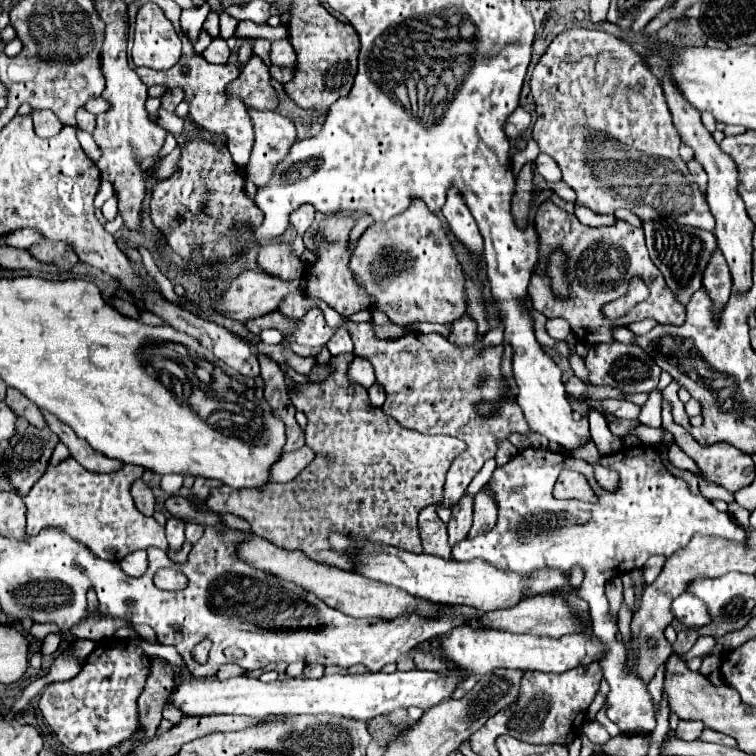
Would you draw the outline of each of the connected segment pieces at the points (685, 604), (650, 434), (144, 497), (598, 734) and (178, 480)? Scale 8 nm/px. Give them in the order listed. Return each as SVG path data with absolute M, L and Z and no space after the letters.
M680 594L672 602L672 614L686 628L700 628L710 622L710 614L708 614L708 608L704 606L704 602L690 594Z
M650 426L636 428L636 436L642 440L642 444L650 444L650 446L660 442L660 438L664 438L664 432L666 432L664 426L660 426L660 428L650 428Z
M136 480L136 484L132 484L130 492L132 492L132 498L134 498L136 508L142 514L152 516L152 512L154 512L154 496L152 496L152 490L142 480Z
M592 720L590 724L584 724L582 732L584 732L584 734L588 736L588 740L592 740L592 742L608 742L608 738L610 738L610 734L606 732L606 728L604 728L600 722L596 722L596 720Z
M168 474L168 476L162 476L160 486L162 486L162 490L164 490L166 494L178 494L178 490L180 490L182 484L184 484L184 478L186 478L186 476L172 476L172 474Z

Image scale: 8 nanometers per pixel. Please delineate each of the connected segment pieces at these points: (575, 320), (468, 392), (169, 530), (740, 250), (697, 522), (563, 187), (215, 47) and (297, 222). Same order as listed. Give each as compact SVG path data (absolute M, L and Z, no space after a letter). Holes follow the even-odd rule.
M546 200L538 208L536 228L540 234L540 254L542 256L546 256L552 250L552 246L564 248L566 254L570 256L572 264L568 264L568 270L572 272L570 274L572 296L562 302L558 298L554 298L554 294L548 288L546 278L532 278L532 284L530 284L532 306L538 312L542 312L546 318L560 316L560 318L568 320L578 342L590 344L590 346L598 344L602 340L614 342L614 338L612 338L614 328L628 326L630 322L644 320L644 318L654 318L660 324L676 324L676 326L680 326L686 320L684 304L680 304L680 300L676 300L676 296L672 296L672 290L668 288L664 276L660 276L656 264L652 264L652 260L648 256L642 228L634 228L622 220L618 220L612 226L590 228L590 226L580 224L574 214L560 210L552 200ZM634 274L640 274L648 282L650 298L646 302L640 302L636 308L632 308L624 318L620 318L618 324L606 324L606 320L600 314L602 304L624 296L626 288L628 288L628 280Z
M312 308L302 318L302 324L294 332L294 340L300 345L315 347L317 341L329 341L341 326L350 332L354 340L354 356L362 356L374 366L376 382L386 390L386 402L382 406L384 414L396 418L404 428L422 434L448 434L468 444L466 452L462 452L452 462L446 474L442 502L420 510L420 536L424 552L448 560L448 532L436 510L456 506L456 500L464 496L464 490L470 484L472 476L480 472L482 464L488 458L494 458L500 442L508 440L512 434L524 434L530 430L520 412L520 406L508 396L510 386L502 376L504 346L484 346L484 336L480 334L476 336L474 344L456 346L438 332L408 332L396 340L376 340L372 332L372 322L342 322L336 329L329 328L318 308ZM478 402L492 402L496 404L496 408L492 408L492 412L484 416L478 412Z
M170 516L166 522L166 536L168 536L168 550L178 552L184 544L184 522Z
M662 80L664 96L668 102L668 108L672 112L672 122L682 138L682 144L690 146L694 152L694 158L702 164L702 168L708 174L708 204L710 210L716 218L716 238L718 238L718 248L724 252L724 258L730 266L732 278L734 278L734 288L732 292L744 292L752 286L752 232L754 232L754 222L750 220L744 200L738 194L738 166L732 156L722 152L722 148L716 144L712 134L704 128L700 120L700 112L692 108L680 92L670 84L670 80Z
M650 446L622 448L616 454L602 456L600 464L618 472L620 480L616 490L610 492L602 488L594 478L594 466L586 460L576 460L546 448L544 456L540 448L520 450L504 466L498 466L486 484L498 506L496 526L484 536L456 544L456 548L452 548L452 558L458 562L468 562L474 558L488 560L488 564L494 568L520 572L520 576L524 576L524 572L536 572L536 568L560 568L560 572L568 576L568 584L564 584L564 588L560 588L556 594L576 594L590 604L594 636L598 636L604 648L608 648L608 652L600 658L604 678L610 684L608 718L616 722L624 734L648 734L656 728L654 704L646 684L638 676L626 674L624 644L614 640L618 626L616 620L608 616L604 586L608 580L644 566L650 556L658 554L668 558L676 550L688 546L694 534L718 536L738 544L746 544L748 534L730 514L716 510L716 506L704 496L694 496L684 480L672 476L664 468L658 452ZM562 468L582 472L590 480L590 486L598 494L600 502L586 504L582 500L554 498L552 490ZM574 566L584 570L584 580L578 588L572 588L570 584Z
M560 182L560 184L548 184L548 186L550 186L550 190L554 190L562 200L566 200L566 202L574 202L574 200L576 200L576 192L574 192L568 184Z
M216 38L212 40L212 44L202 52L202 56L210 62L210 64L224 64L230 58L230 48L226 46L224 40Z
M304 204L304 208L296 208L296 212L292 212L290 222L298 230L298 234L306 232L306 228L314 222L314 214L316 214L316 208L312 208L312 204Z

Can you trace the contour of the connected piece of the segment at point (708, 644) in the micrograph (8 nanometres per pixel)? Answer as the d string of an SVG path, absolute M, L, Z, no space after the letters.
M701 636L694 646L686 654L682 655L682 660L688 661L694 657L701 657L709 653L716 644L716 639L711 636Z

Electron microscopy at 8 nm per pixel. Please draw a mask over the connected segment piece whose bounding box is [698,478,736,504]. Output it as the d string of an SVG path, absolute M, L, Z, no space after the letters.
M698 478L698 482L700 482L700 492L702 492L708 500L724 500L726 504L734 504L734 502L736 502L736 500L734 500L734 494L730 494L726 488L720 488L718 484L702 482L700 478Z

